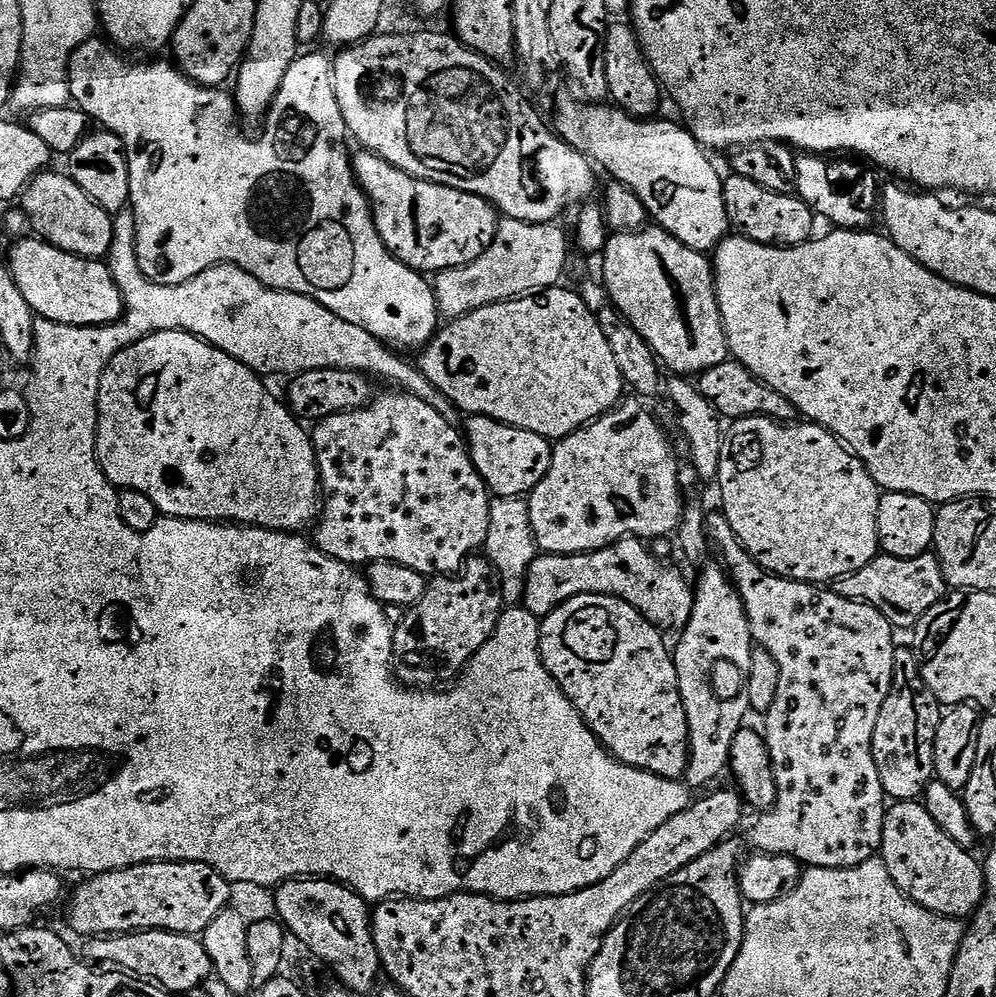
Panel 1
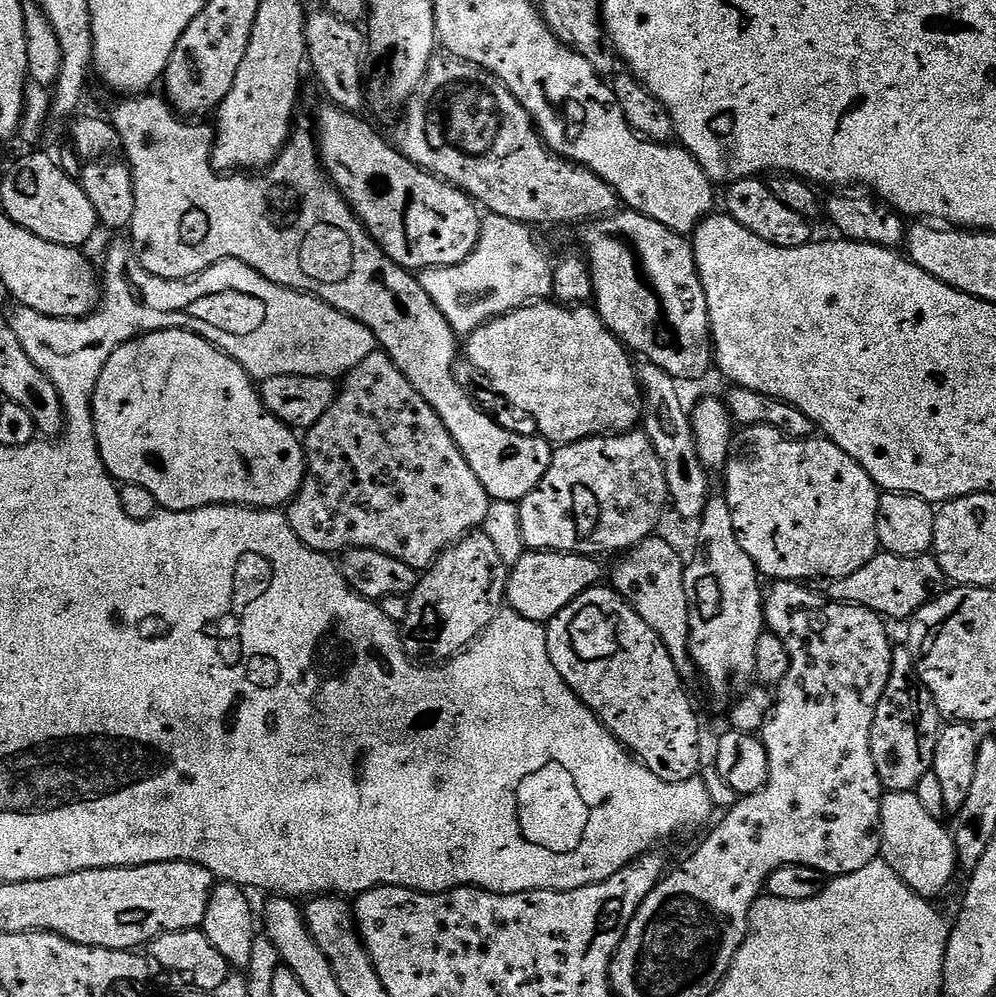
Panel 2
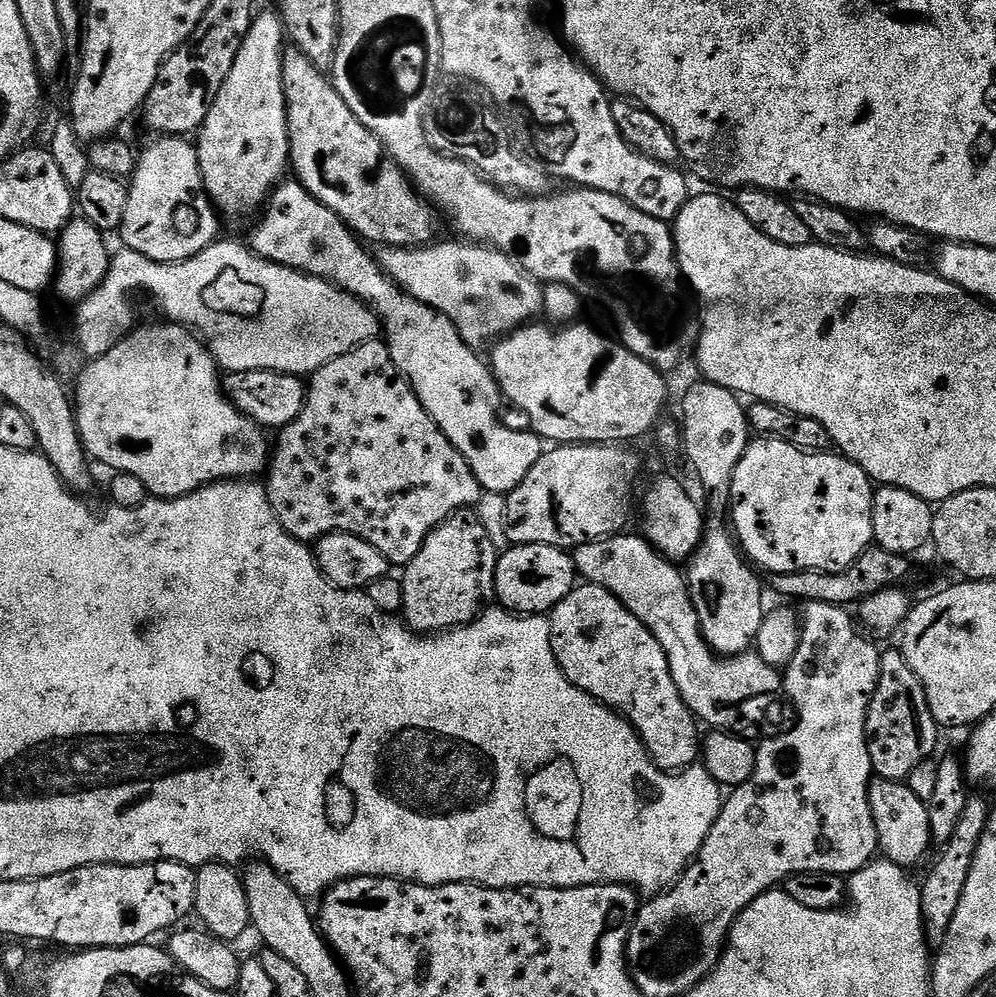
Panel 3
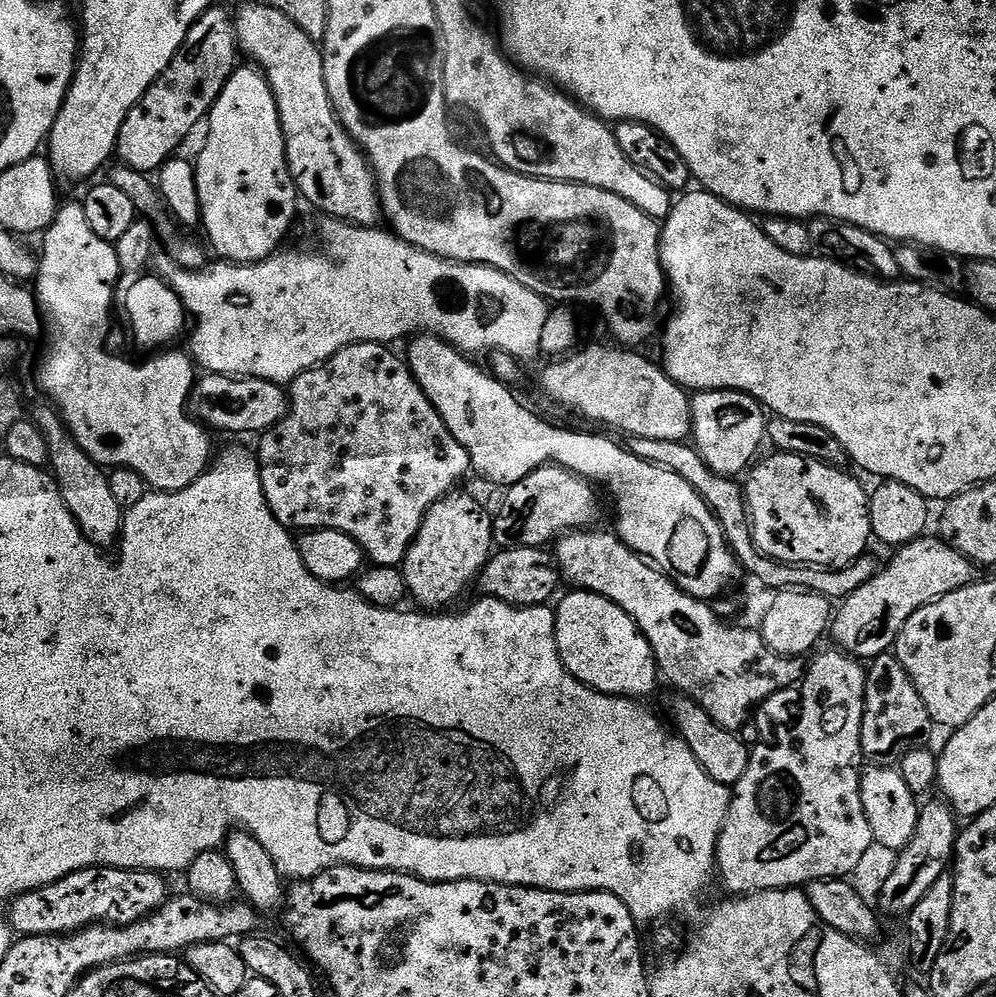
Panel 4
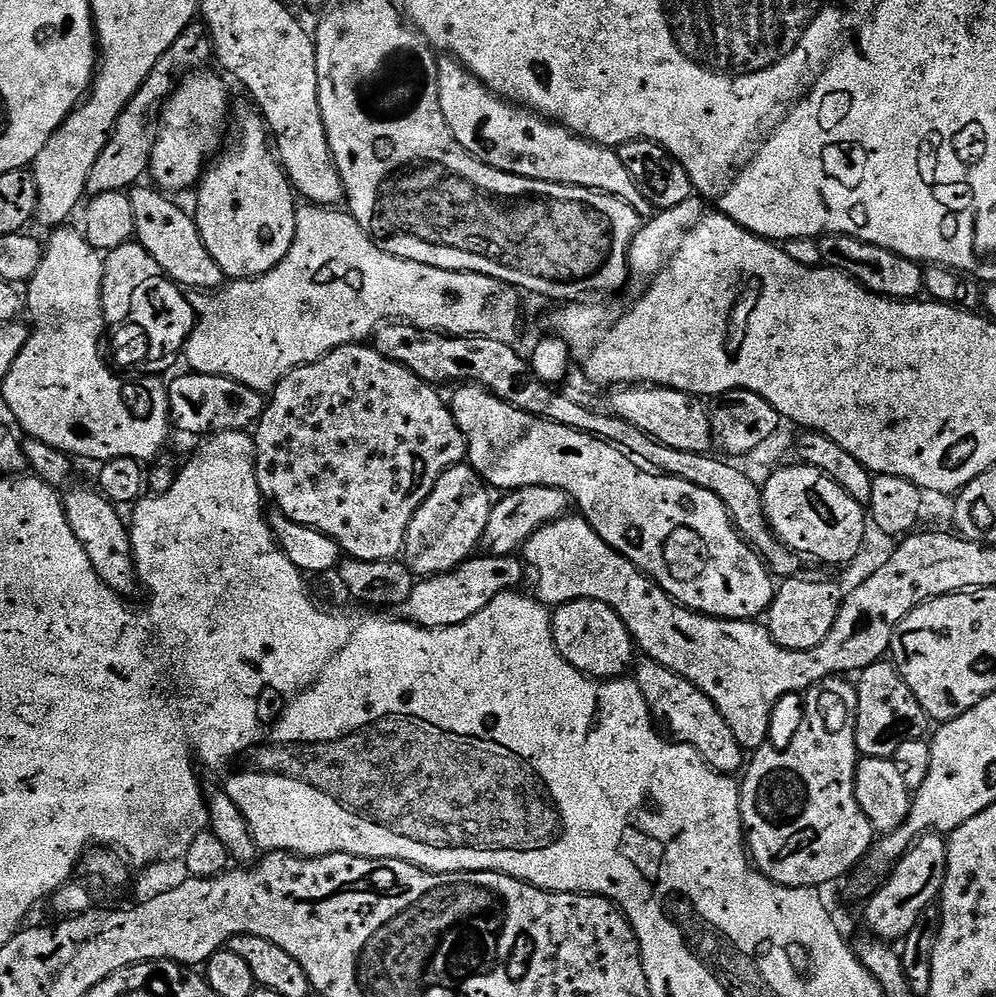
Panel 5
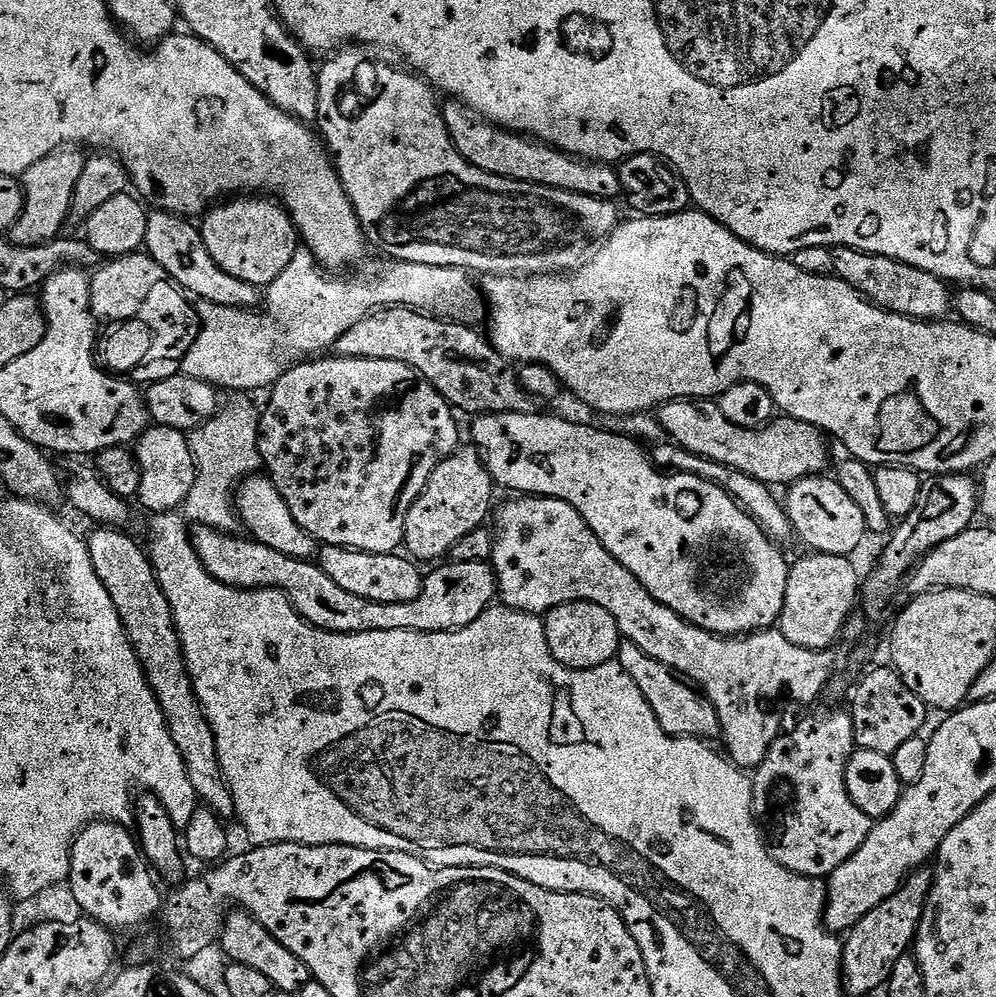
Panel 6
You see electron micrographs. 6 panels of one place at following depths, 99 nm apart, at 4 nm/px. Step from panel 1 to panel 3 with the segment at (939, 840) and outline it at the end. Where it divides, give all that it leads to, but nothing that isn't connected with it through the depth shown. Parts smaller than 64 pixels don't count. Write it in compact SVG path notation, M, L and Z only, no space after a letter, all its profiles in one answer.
M873 779L868 793L870 810L874 814L876 843L883 859L894 862L902 869L912 870L915 864L923 862L928 847L934 844L927 803L920 800L907 783L898 780Z

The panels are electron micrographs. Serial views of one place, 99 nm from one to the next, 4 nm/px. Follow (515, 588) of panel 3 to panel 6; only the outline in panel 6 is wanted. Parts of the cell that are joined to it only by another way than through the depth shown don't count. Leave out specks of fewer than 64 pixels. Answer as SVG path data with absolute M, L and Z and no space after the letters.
M196 526L191 529L190 535L192 537L192 549L198 554L198 558L202 562L202 566L209 572L212 577L218 582L222 582L231 588L247 588L249 590L254 588L279 588L285 596L288 597L289 602L296 607L296 612L308 624L313 624L315 628L321 628L323 632L341 632L342 634L350 634L351 632L373 632L374 630L406 630L407 632L456 632L459 628L470 626L470 622L475 620L483 614L488 608L493 607L494 601L497 599L498 593L496 591L496 571L493 570L491 563L488 562L458 562L452 560L451 562L441 563L432 573L427 573L424 576L424 585L418 594L418 598L414 598L414 602L370 602L366 598L358 598L358 594L350 594L350 590L342 590L342 586L338 586L338 582L334 582L334 578L330 578L330 574L326 574L326 570L322 570L319 563L312 560L299 560L298 558L290 558L286 554L278 554L278 550L270 550L270 546L259 544L257 540L251 538L243 538L239 540L239 535L225 534L215 528L205 528L203 526Z

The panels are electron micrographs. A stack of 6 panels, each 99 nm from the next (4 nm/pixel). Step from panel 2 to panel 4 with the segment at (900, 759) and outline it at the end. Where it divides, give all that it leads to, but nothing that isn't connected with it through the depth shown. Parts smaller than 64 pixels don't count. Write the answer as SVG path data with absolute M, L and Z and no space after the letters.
M895 654L877 656L866 668L868 677L864 687L864 713L862 714L862 730L860 731L860 745L864 751L863 759L868 764L895 765L906 753L921 747L928 736L928 731L934 728L930 714L926 710L926 702L922 702L922 694L914 686L910 674L902 666L902 662Z

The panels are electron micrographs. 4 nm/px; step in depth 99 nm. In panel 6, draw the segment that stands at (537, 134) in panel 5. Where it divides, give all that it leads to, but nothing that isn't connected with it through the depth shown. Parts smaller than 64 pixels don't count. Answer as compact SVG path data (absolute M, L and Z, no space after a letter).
M449 99L443 105L444 125L452 144L478 170L527 184L541 184L547 188L566 190L583 196L598 196L602 200L615 201L621 195L620 174L615 167L604 162L589 162L569 156L559 148L551 147L535 138L518 132L509 132L490 120L473 112L458 100Z

